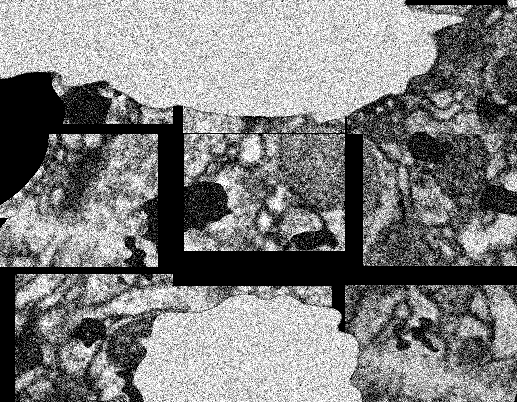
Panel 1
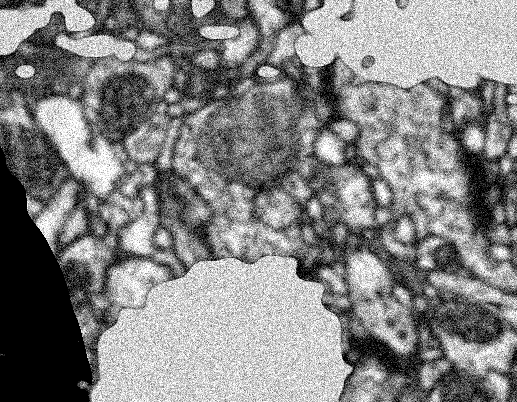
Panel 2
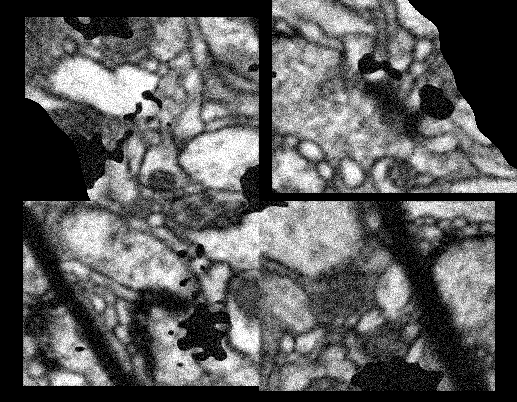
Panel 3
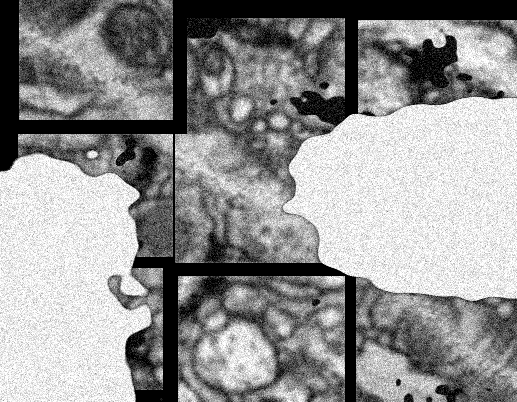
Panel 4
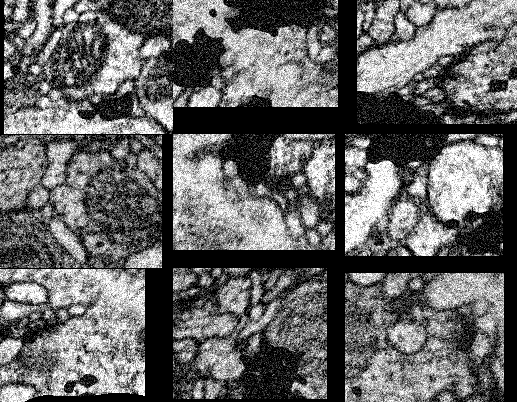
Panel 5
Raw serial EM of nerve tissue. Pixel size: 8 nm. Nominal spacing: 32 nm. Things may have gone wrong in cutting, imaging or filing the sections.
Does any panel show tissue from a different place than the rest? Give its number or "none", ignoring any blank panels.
none

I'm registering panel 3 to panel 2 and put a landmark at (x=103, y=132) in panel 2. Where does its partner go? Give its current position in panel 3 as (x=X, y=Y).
(x=121, y=61)

